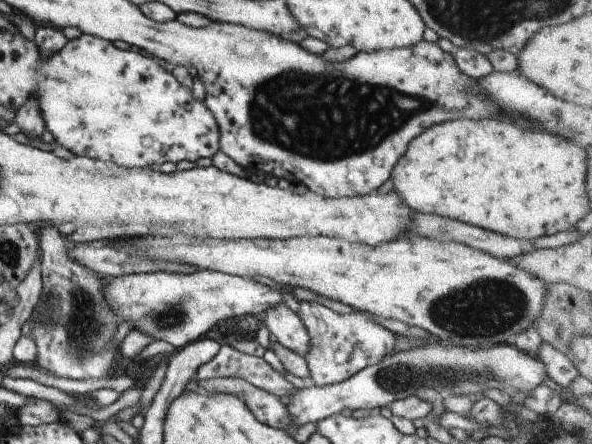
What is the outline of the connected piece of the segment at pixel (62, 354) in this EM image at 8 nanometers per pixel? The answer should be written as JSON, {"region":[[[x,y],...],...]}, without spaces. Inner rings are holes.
{"region":[[[46,222],[38,236],[41,251],[41,295],[30,318],[35,322],[30,337],[37,347],[32,365],[44,368],[54,376],[76,380],[110,377],[114,366],[114,354],[118,346],[110,344],[116,330],[115,316],[110,314],[100,294],[100,275],[90,273],[69,256],[65,238],[56,226]]]}

